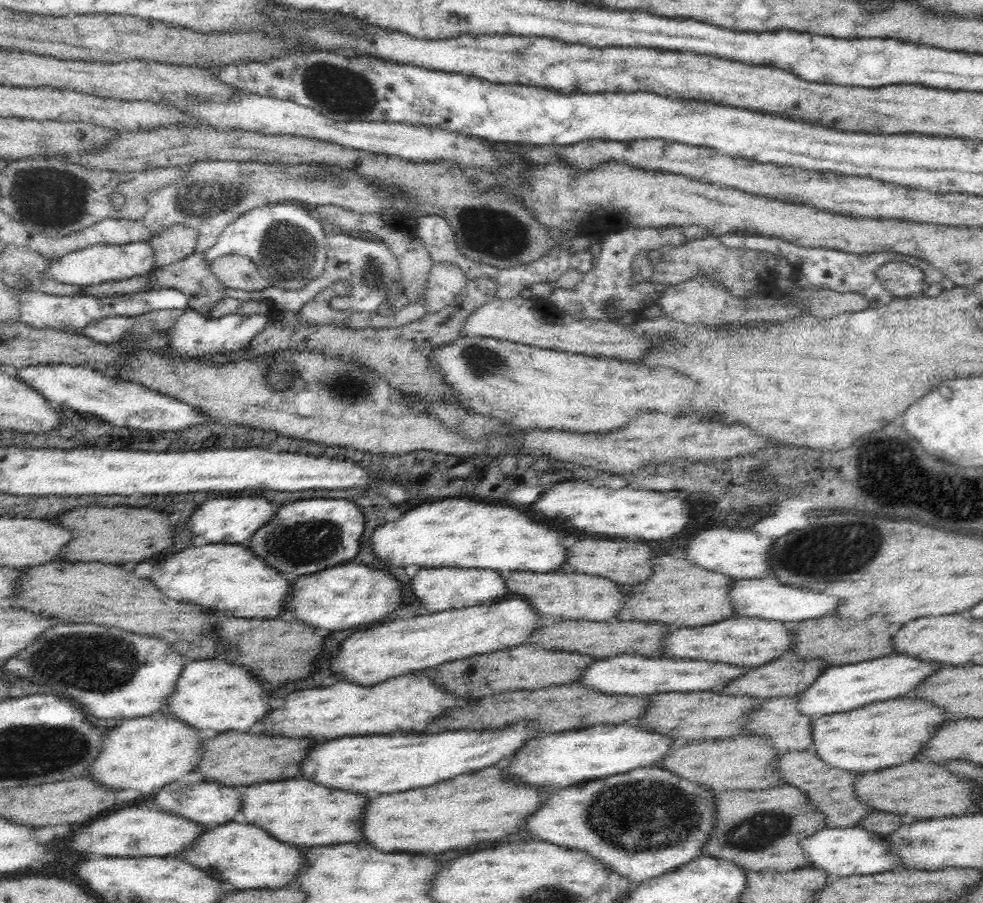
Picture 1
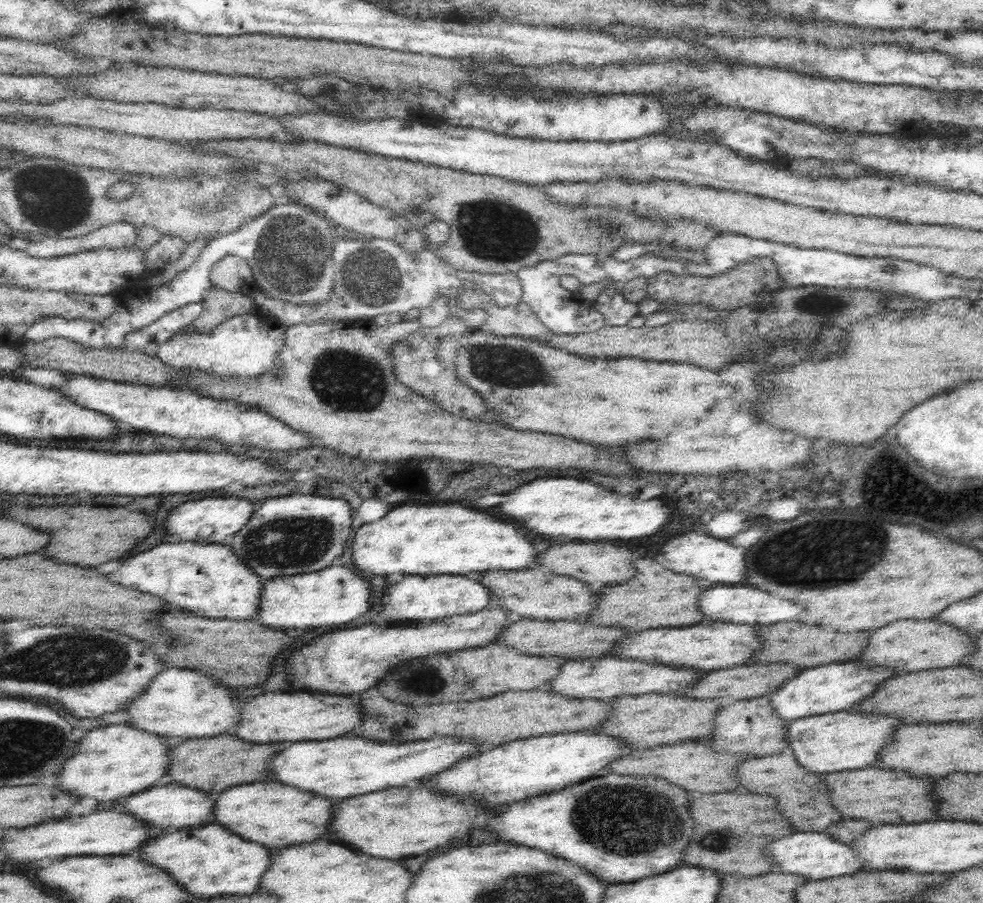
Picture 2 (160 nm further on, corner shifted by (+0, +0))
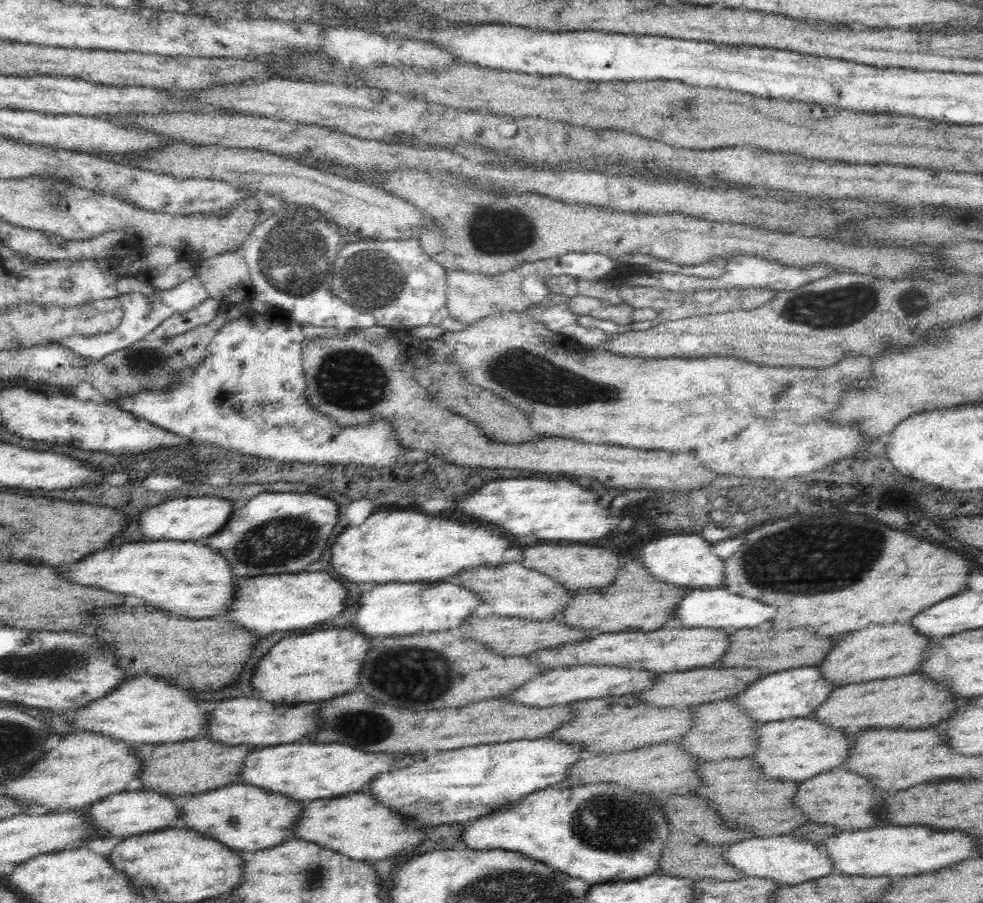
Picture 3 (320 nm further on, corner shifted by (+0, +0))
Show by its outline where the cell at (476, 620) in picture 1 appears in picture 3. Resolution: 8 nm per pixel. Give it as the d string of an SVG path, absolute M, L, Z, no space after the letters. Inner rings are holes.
M318 630L304 636L282 638L276 646L260 658L258 666L252 672L250 687L260 694L262 700L276 704L310 704L320 700L330 700L338 694L348 692L358 684L358 674L362 660L369 650L371 642L358 632L350 630Z

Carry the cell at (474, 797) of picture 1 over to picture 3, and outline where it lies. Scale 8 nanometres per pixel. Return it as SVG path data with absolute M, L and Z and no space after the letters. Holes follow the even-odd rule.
M350 792L334 798L304 801L298 816L300 818L294 822L294 828L290 826L289 838L328 846L352 860L382 860L398 852L412 850L424 838L420 828L416 830L404 824L398 814L388 807L380 806L370 794Z

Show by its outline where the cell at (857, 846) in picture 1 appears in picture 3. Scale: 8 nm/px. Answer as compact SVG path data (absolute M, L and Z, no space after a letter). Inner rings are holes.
M790 835L744 838L722 848L722 857L728 865L748 878L765 878L779 885L799 885L830 873L830 861L820 853L816 844L798 841Z

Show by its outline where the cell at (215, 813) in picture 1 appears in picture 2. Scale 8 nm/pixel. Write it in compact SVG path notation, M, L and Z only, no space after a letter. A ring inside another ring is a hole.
M168 784L168 786L158 786L158 788L148 788L144 792L136 792L128 796L130 800L124 804L126 812L142 824L150 827L150 835L158 836L166 830L190 830L190 827L202 827L212 822L212 800L206 798L198 790L190 790L186 786L178 784ZM132 796L132 798L130 798Z

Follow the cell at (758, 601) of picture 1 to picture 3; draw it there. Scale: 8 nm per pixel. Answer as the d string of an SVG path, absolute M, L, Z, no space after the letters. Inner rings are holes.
M694 590L684 594L684 598L674 606L672 618L676 620L680 628L754 628L774 616L774 608L760 604L756 600L748 600L748 597L742 597L730 594L726 590Z

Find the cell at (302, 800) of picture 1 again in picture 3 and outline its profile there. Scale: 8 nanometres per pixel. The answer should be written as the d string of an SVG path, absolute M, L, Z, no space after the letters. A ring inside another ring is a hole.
M236 782L214 792L192 794L192 798L180 808L182 818L178 818L178 822L181 828L194 831L200 837L212 838L220 845L246 855L286 841L300 810L300 801Z

